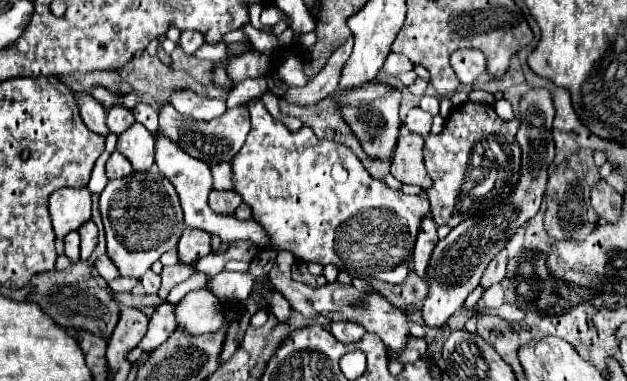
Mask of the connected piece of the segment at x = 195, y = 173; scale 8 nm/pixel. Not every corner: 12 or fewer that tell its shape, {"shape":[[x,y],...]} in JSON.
{"shape":[[154,134],[158,170],[178,192],[184,222],[222,240],[268,248],[256,220],[210,210],[210,166]]}

